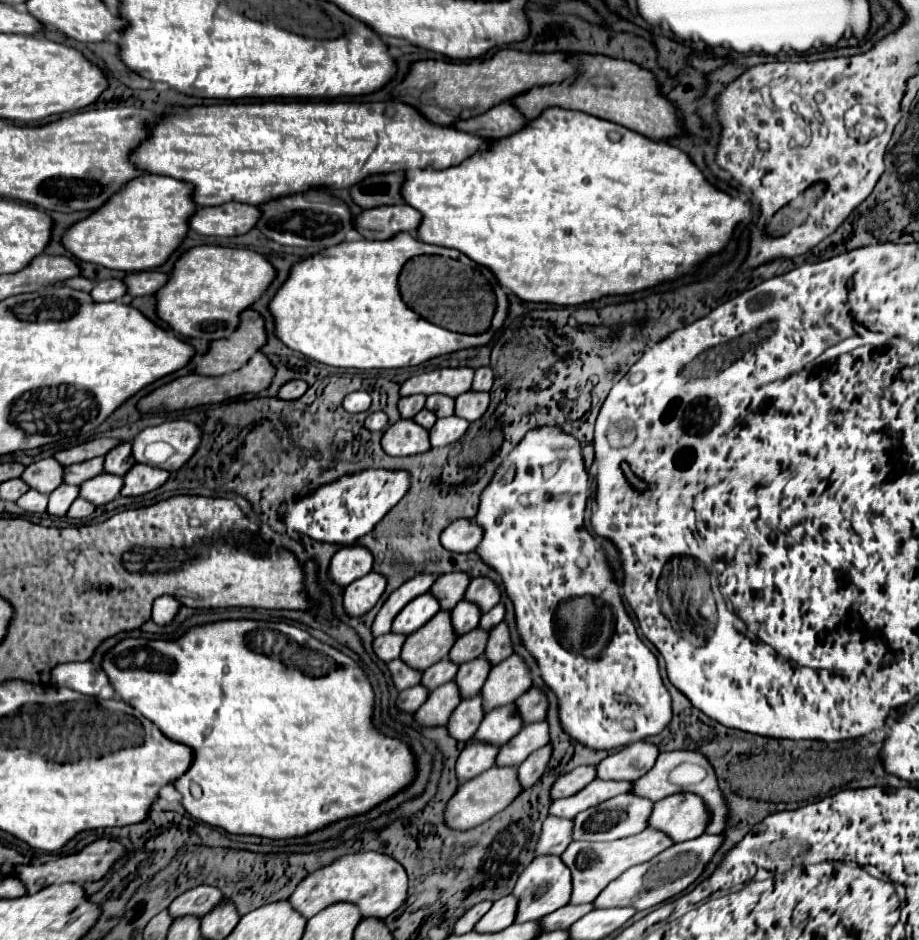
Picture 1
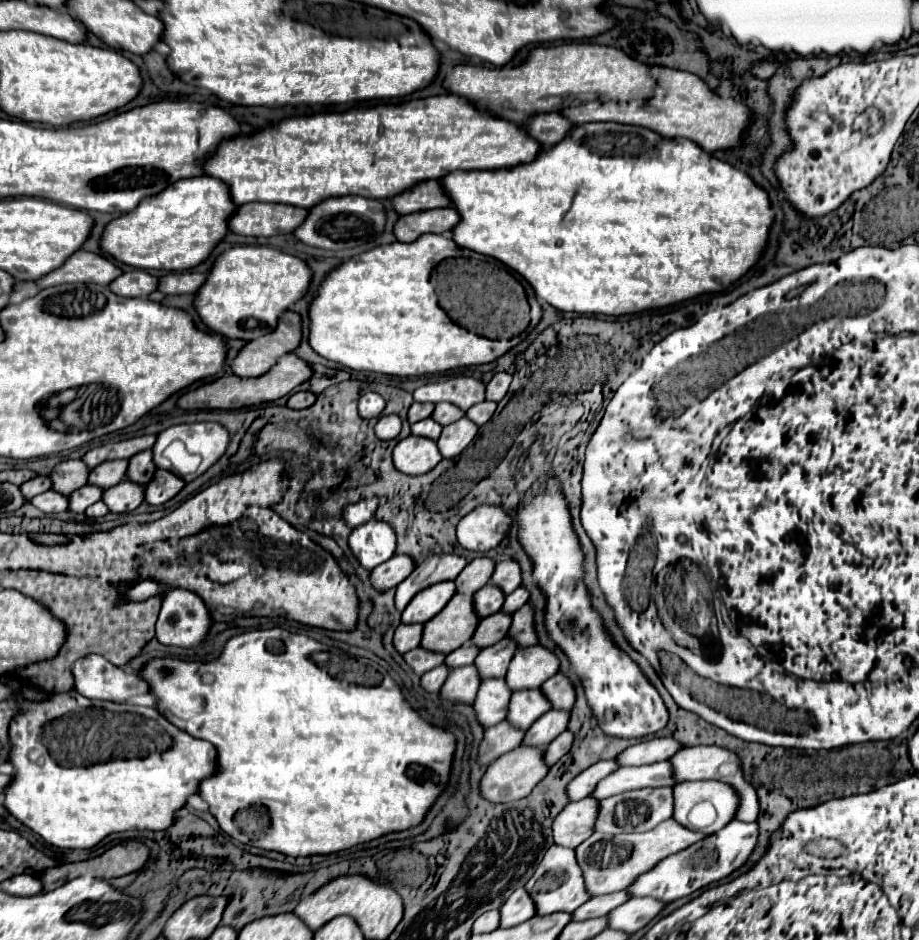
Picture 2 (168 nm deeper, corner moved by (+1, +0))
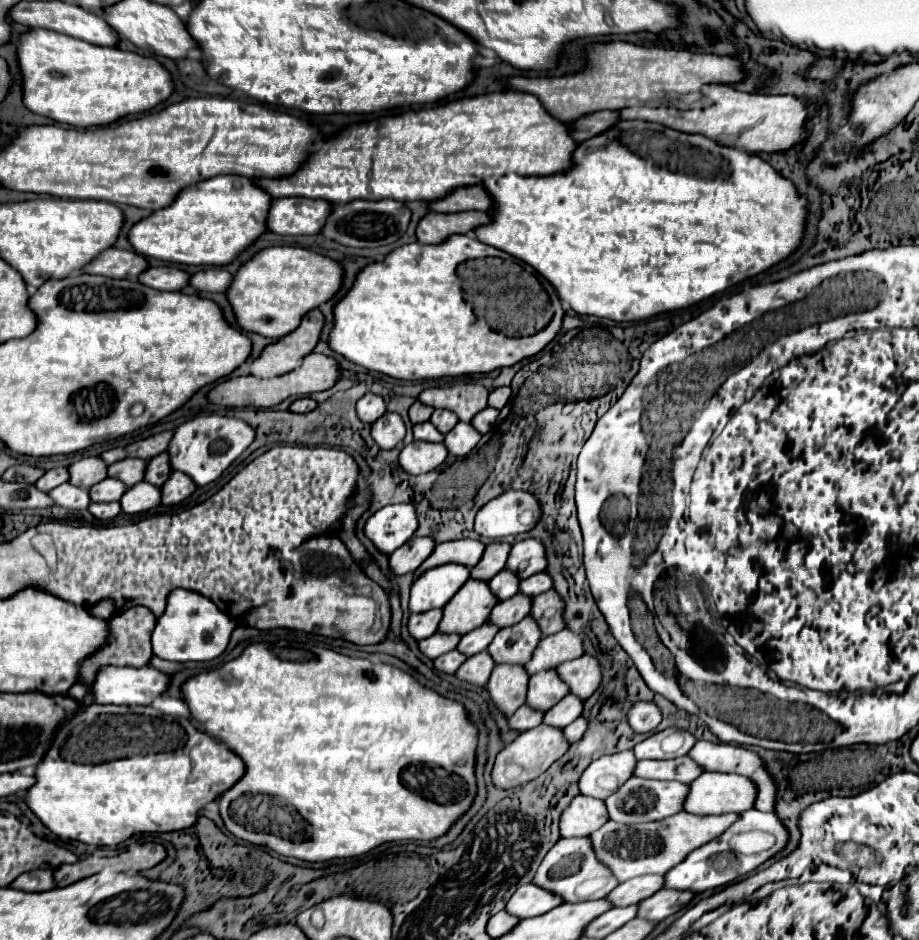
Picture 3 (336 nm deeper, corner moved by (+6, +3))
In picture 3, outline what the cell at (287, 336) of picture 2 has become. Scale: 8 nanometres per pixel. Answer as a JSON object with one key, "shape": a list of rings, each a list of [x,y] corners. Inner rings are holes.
{"shape":[[[320,310],[308,312],[298,330],[264,348],[260,358],[252,362],[250,374],[258,378],[276,378],[292,372],[302,362],[302,356],[308,356],[314,350],[322,328],[324,314]]]}

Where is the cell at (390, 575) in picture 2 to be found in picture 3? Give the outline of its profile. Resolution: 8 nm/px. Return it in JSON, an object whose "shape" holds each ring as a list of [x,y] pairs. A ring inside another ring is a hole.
{"shape":[[[410,538],[404,546],[400,546],[394,554],[390,554],[390,568],[394,574],[402,576],[408,572],[414,572],[432,552],[434,552],[434,538]]]}

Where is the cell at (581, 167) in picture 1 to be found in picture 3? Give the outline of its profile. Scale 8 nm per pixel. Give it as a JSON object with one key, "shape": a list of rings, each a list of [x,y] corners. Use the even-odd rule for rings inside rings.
{"shape":[[[624,120],[618,126],[606,130],[604,134],[582,142],[574,152],[574,168],[566,174],[554,174],[554,176],[544,176],[544,178],[508,174],[500,178],[488,178],[484,186],[494,196],[494,210],[492,210],[494,222],[482,228],[476,228],[474,230],[476,238],[488,246],[504,250],[524,260],[526,264],[530,264],[546,280],[550,280],[550,284],[554,284],[562,302],[566,302],[578,314],[594,314],[594,316],[608,318],[614,322],[634,322],[634,320],[644,320],[662,312],[688,308],[746,278],[766,272],[774,264],[786,260],[800,246],[804,238],[806,218],[808,218],[808,202],[806,198],[802,198],[794,182],[784,178],[780,172],[776,172],[760,156],[750,154],[746,150],[720,146],[714,140],[700,136],[700,134],[684,134],[678,130],[670,130],[662,124],[652,124],[652,122],[642,122],[642,120]]]}

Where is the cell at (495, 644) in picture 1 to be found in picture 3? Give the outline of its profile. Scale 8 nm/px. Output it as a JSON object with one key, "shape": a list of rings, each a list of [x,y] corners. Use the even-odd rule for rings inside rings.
{"shape":[[[548,590],[540,596],[534,598],[534,604],[532,604],[532,616],[538,620],[540,624],[540,630],[550,636],[550,634],[556,634],[560,630],[566,628],[566,620],[564,620],[564,600],[558,592],[554,590]]]}

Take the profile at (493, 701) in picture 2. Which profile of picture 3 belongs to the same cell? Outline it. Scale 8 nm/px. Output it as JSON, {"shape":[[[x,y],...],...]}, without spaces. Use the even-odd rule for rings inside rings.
{"shape":[[[498,664],[488,680],[488,692],[498,708],[512,716],[522,704],[526,704],[528,672],[518,664]]]}

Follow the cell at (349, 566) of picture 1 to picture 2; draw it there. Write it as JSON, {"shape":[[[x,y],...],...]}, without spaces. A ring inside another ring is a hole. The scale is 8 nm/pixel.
{"shape":[[[369,521],[349,535],[349,549],[365,569],[375,569],[391,559],[395,551],[395,533],[383,521]]]}

